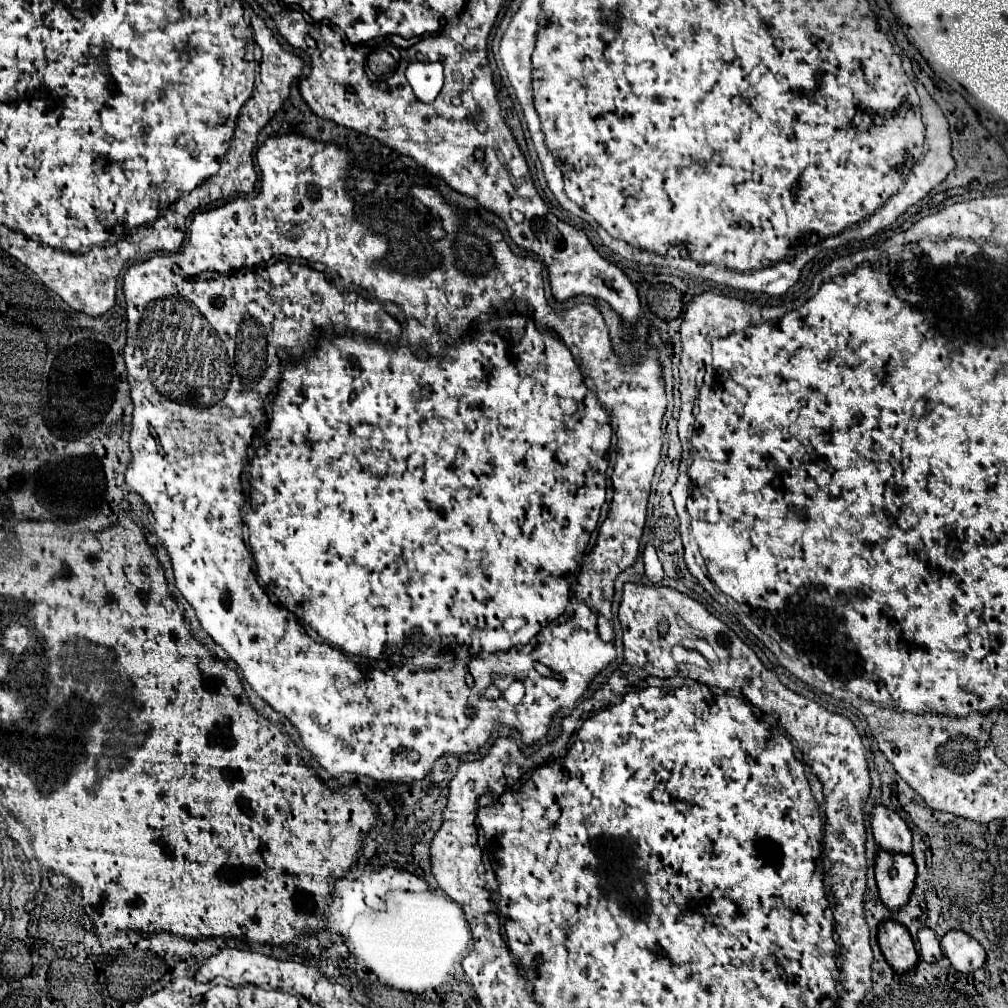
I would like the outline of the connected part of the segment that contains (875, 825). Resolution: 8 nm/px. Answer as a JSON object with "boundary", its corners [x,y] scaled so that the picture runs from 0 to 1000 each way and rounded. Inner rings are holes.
{"boundary":[[[868,799],[864,805],[864,824],[872,840],[888,846],[904,846],[904,824],[886,803]]]}

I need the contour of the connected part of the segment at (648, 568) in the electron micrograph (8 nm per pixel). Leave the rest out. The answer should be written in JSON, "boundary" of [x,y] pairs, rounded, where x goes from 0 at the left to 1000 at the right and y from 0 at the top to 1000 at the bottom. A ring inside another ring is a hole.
{"boundary":[[[642,541],[640,547],[638,547],[638,557],[640,557],[640,570],[644,572],[646,578],[656,578],[658,574],[658,564],[656,564],[656,559],[652,555],[652,549],[650,549],[650,543],[648,541]]]}

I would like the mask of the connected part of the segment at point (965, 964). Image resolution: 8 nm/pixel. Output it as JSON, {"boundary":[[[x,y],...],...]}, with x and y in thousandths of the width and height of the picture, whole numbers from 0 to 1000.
{"boundary":[[[941,924],[934,932],[934,941],[951,965],[963,965],[977,957],[977,943],[969,932],[957,924]]]}

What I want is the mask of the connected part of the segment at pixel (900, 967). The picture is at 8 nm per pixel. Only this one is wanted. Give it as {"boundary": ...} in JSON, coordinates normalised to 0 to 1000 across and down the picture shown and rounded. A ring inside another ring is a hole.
{"boundary":[[[876,914],[872,918],[872,939],[876,943],[876,947],[880,949],[882,957],[886,957],[886,961],[890,965],[896,965],[898,961],[908,961],[908,953],[910,943],[906,939],[906,932],[902,928],[902,924],[898,922],[898,918],[890,916],[890,914]]]}

